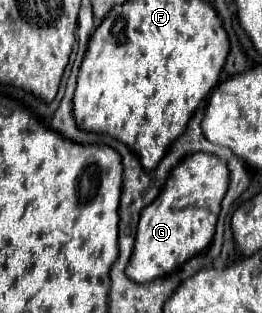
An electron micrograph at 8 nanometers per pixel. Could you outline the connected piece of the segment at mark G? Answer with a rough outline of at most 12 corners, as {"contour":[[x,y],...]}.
{"contour":[[179,162],[143,212],[127,276],[167,276],[213,240],[229,168]]}

